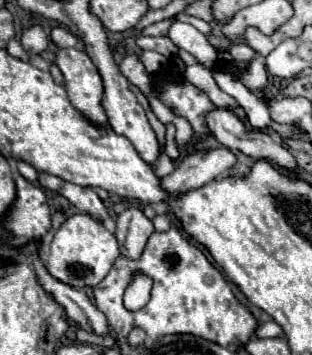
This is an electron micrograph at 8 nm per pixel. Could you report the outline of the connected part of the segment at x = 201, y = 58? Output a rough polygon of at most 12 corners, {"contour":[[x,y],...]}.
{"contour":[[176,21],[168,37],[214,69],[214,47],[196,27]]}

